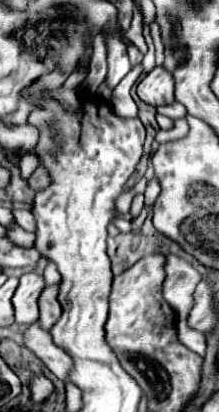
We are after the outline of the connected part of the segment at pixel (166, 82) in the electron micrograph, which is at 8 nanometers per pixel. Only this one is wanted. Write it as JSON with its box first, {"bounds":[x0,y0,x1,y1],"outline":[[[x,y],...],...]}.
{"bounds":[136,67,174,107],"outline":[[[156,67],[138,83],[136,93],[152,107],[170,105],[174,103],[174,77],[164,67]]]}

